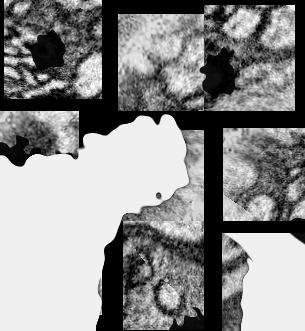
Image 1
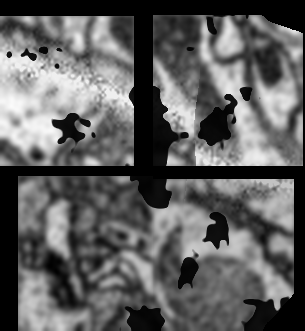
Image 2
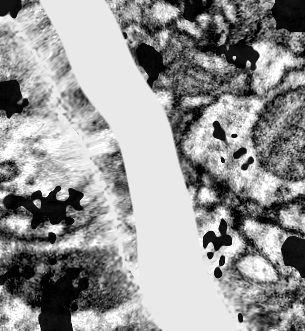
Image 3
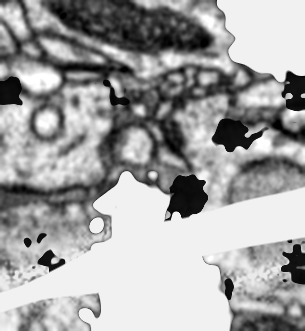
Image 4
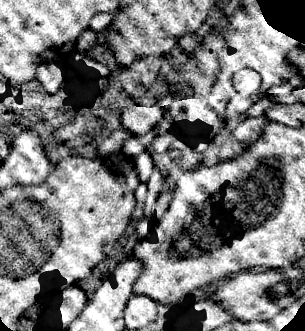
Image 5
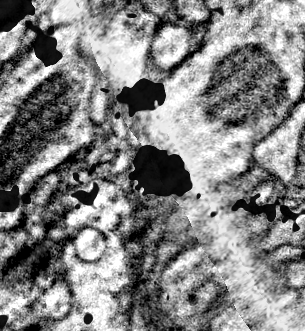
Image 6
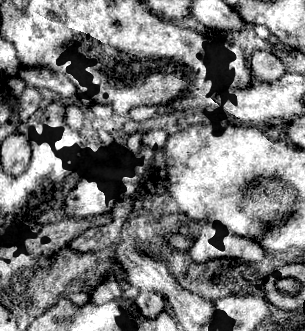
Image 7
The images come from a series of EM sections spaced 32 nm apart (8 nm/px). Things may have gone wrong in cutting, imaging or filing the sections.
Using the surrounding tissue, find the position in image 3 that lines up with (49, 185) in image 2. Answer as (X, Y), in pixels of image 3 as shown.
(129, 23)

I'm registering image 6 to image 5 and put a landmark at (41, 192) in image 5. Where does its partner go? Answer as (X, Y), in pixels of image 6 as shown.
(251, 137)

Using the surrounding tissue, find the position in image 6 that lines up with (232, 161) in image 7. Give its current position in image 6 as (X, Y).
(186, 115)

